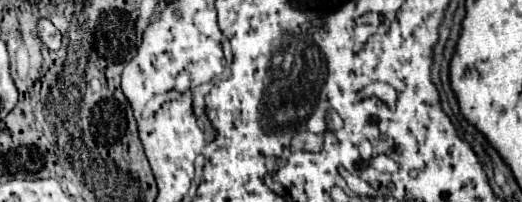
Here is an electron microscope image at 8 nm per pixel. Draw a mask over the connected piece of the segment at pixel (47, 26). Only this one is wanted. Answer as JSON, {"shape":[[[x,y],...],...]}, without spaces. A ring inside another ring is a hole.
{"shape":[[[38,19],[38,31],[40,31],[40,39],[48,45],[48,49],[56,51],[60,49],[60,31],[46,19]]]}

